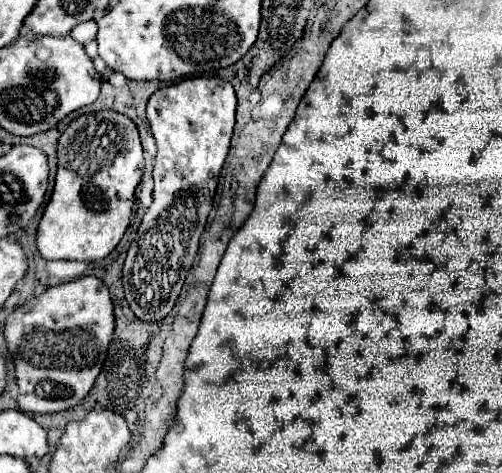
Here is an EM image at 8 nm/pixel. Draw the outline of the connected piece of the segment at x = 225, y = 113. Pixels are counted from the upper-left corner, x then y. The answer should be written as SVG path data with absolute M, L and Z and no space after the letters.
M188 78L158 90L156 94L152 94L148 102L148 120L158 146L154 164L154 202L144 214L144 220L138 228L136 244L130 244L122 272L126 302L130 304L136 318L140 318L142 322L164 320L174 308L176 298L180 296L186 274L196 258L202 230L212 210L218 174L230 150L234 114L236 114L236 92L232 84L222 78Z

